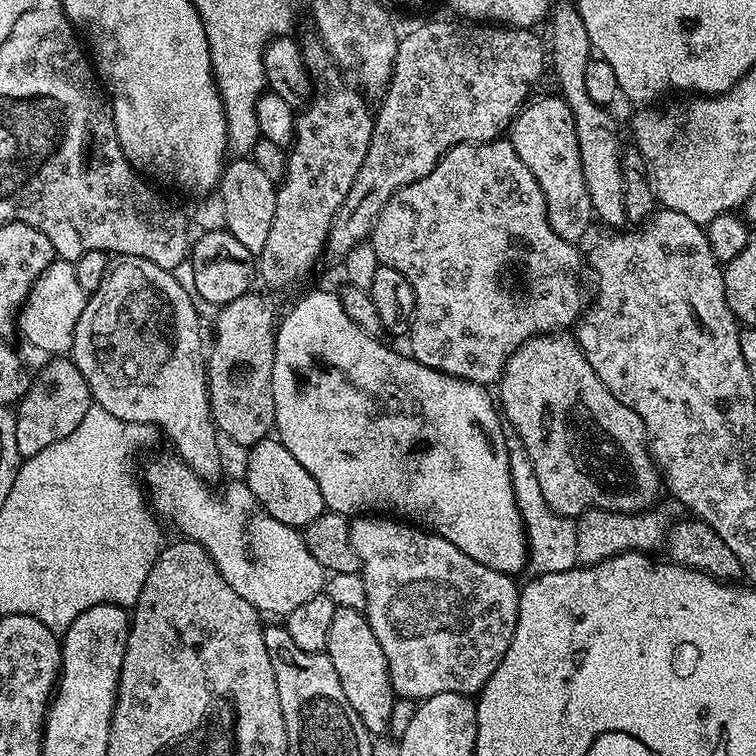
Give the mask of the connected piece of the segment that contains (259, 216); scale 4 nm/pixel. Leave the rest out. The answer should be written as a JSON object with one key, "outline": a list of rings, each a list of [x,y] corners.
{"outline":[[[232,159],[225,163],[218,185],[222,206],[226,206],[224,228],[230,234],[234,234],[234,238],[238,238],[238,242],[242,242],[246,250],[258,254],[262,246],[266,246],[266,237],[270,235],[270,222],[274,222],[274,202],[278,184],[272,181],[253,159]]]}

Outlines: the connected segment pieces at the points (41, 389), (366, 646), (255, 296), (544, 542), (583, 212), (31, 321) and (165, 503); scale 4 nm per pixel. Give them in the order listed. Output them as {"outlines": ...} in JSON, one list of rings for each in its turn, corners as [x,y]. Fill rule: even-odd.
{"outlines":[[[[71,358],[49,360],[52,361],[37,376],[35,373],[15,409],[18,450],[24,458],[38,454],[38,450],[46,450],[46,446],[66,438],[66,434],[70,434],[70,430],[74,430],[74,426],[86,418],[86,410],[94,404],[92,388],[86,378],[82,378],[82,370],[74,366]]],[[[338,607],[334,610],[326,655],[330,662],[334,662],[342,694],[346,694],[346,702],[354,706],[354,714],[362,718],[362,726],[366,726],[373,737],[384,736],[390,726],[391,711],[398,697],[392,691],[386,654],[382,654],[382,646],[378,646],[378,638],[374,638],[374,630],[370,630],[370,622],[363,611]]],[[[249,290],[242,298],[223,305],[216,316],[216,333],[210,336],[210,347],[206,352],[208,369],[208,401],[212,411],[212,421],[216,423],[217,433],[221,437],[229,436],[236,444],[251,446],[265,439],[273,431],[274,394],[272,393],[272,375],[274,374],[274,354],[276,353],[276,300],[272,296],[263,296],[257,290]]],[[[513,455],[511,461],[514,498],[524,523],[524,533],[528,535],[527,571],[532,576],[541,576],[542,574],[558,574],[577,567],[578,534],[575,519],[571,516],[559,516],[548,505],[546,498],[542,498],[542,489],[538,487],[538,474],[534,474],[528,456]]],[[[559,95],[545,100],[533,99],[510,125],[510,139],[518,158],[526,162],[530,174],[542,186],[546,198],[548,221],[558,238],[580,242],[594,224],[590,194],[582,174],[582,158],[578,154],[578,134],[574,130],[574,114]],[[533,103],[533,104],[532,104]],[[532,104],[532,105],[531,105]],[[512,132],[512,133],[511,133]]],[[[55,259],[46,271],[44,271],[34,282],[30,294],[24,300],[24,306],[18,317],[18,332],[25,336],[40,352],[52,352],[48,354],[64,354],[72,347],[74,338],[74,326],[78,326],[78,318],[82,318],[82,310],[86,306],[88,296],[78,286],[78,274],[75,263],[71,260]]],[[[175,454],[154,457],[144,468],[144,480],[142,476],[151,511],[165,525],[173,524],[183,539],[198,542],[205,548],[214,566],[218,566],[222,578],[226,578],[232,589],[242,594],[242,598],[246,598],[246,602],[250,602],[250,606],[254,606],[257,612],[273,612],[280,618],[286,618],[297,606],[302,606],[302,602],[323,593],[326,573],[318,558],[306,550],[303,535],[297,529],[278,522],[278,518],[270,515],[257,502],[247,483],[239,483],[226,485],[224,492],[211,492],[208,489],[209,481],[205,477],[196,476],[194,470]]]]}

